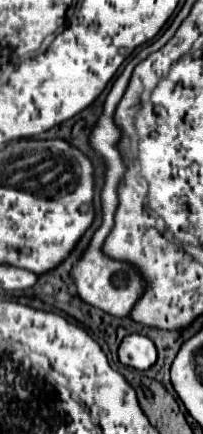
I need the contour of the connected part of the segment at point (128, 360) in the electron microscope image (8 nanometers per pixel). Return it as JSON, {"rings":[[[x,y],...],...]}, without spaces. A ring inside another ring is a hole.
{"rings":[[[127,335],[119,345],[119,361],[133,369],[149,369],[157,361],[153,341],[143,335]]]}

